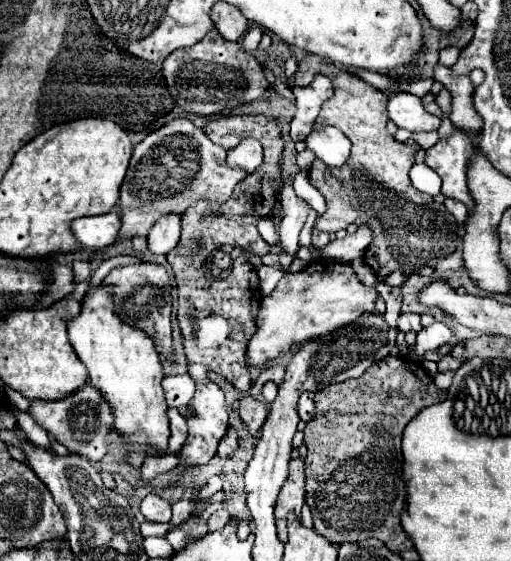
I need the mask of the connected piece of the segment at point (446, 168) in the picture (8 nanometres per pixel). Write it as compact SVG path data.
M455 131L453 137L447 141L439 141L435 147L427 149L425 163L437 171L441 177L441 193L445 197L453 197L463 201L467 207L473 207L469 191L465 187L465 173L467 173L467 159L475 155L475 143L463 135L463 131Z

